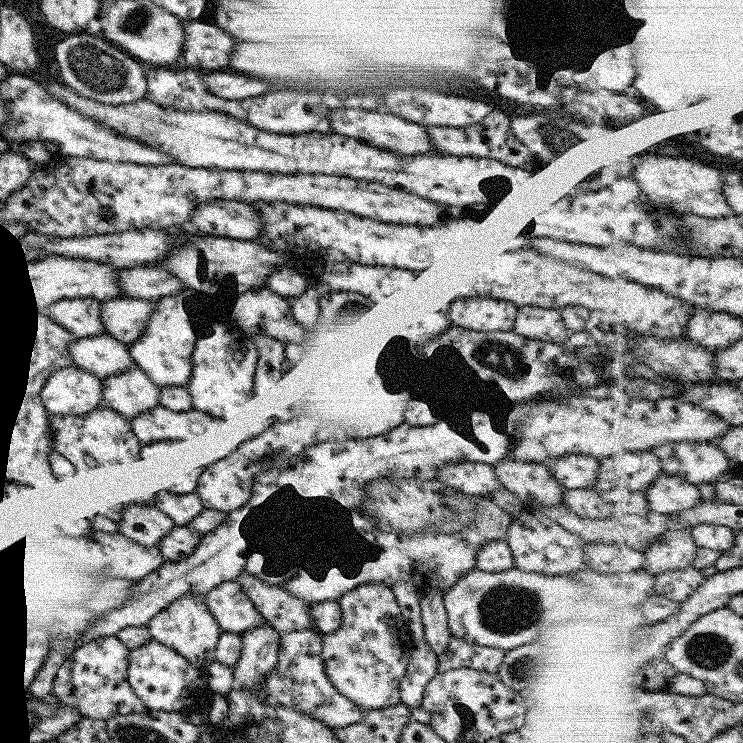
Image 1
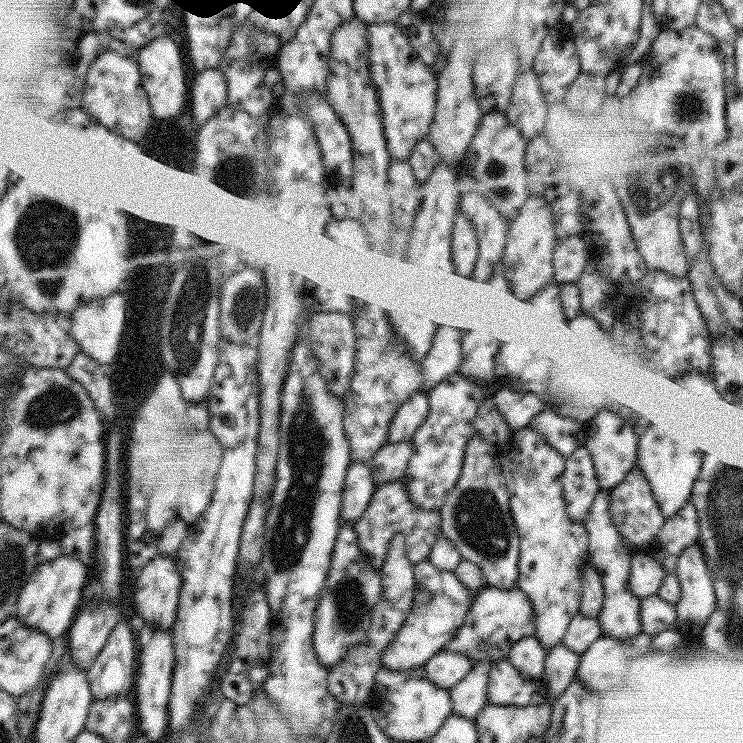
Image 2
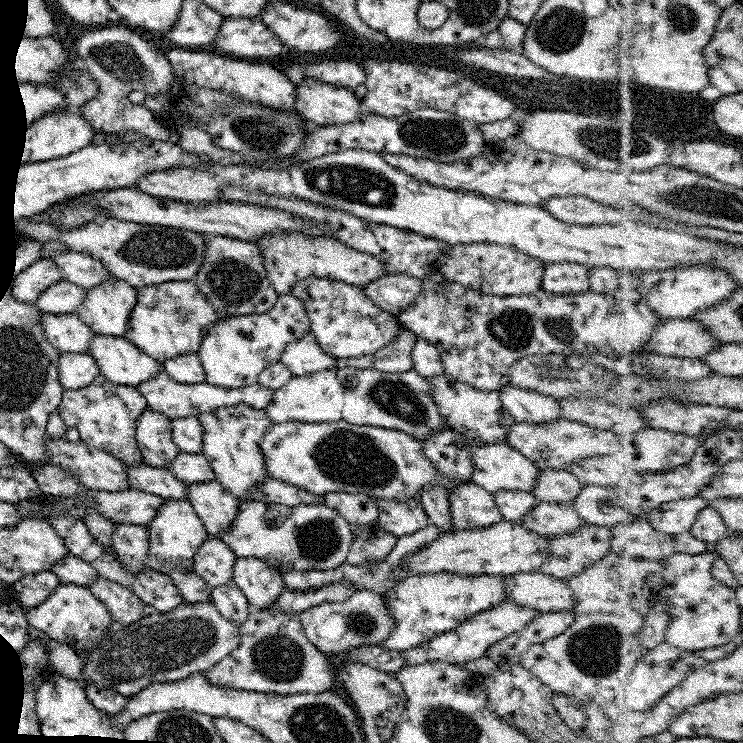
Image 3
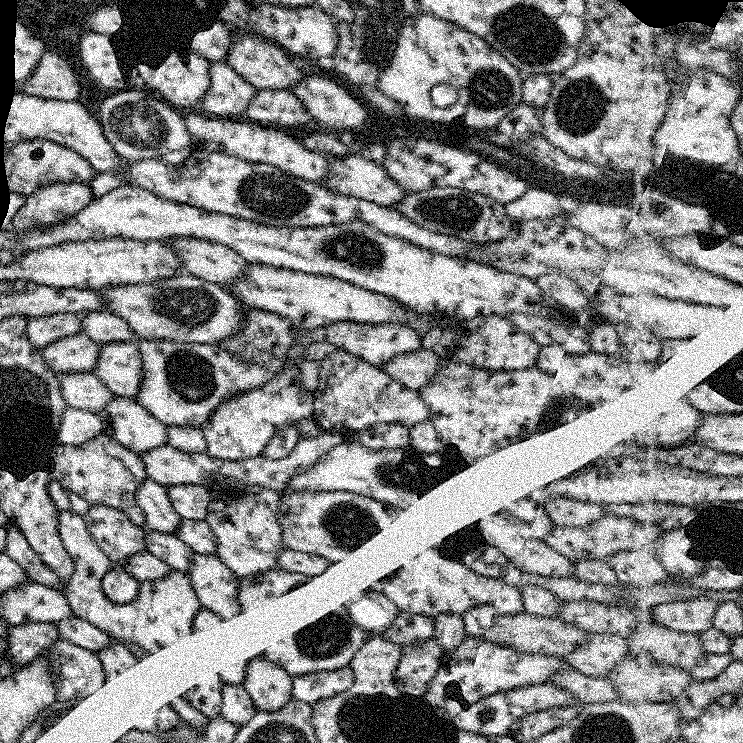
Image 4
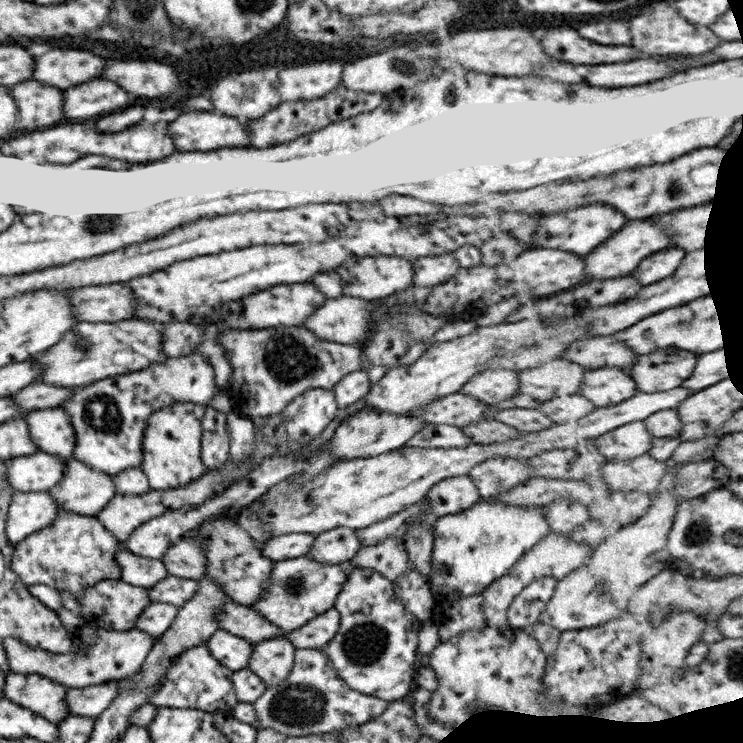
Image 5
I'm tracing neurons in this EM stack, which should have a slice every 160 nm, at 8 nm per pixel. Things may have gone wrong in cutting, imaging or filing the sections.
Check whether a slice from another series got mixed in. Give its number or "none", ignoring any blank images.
none

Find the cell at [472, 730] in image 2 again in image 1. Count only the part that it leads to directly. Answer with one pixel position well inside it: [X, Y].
[132, 393]

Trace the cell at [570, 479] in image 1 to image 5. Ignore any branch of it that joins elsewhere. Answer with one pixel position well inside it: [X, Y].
[492, 387]

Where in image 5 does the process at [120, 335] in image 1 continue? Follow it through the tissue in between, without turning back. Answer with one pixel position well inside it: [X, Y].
[51, 429]

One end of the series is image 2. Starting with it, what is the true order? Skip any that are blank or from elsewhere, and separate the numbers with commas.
2, 3, 4, 5, 1

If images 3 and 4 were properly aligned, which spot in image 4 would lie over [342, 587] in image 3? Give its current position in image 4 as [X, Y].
[348, 684]

